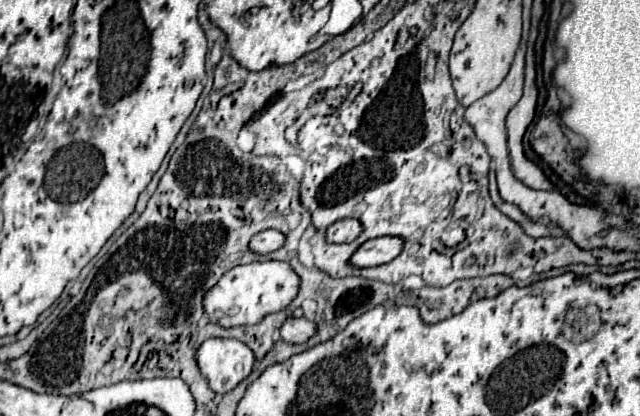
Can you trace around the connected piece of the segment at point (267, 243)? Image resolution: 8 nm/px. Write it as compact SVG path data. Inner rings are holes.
M262 230L250 240L248 248L254 254L270 254L270 252L278 250L282 244L284 244L284 234L282 232L278 232L278 230Z

